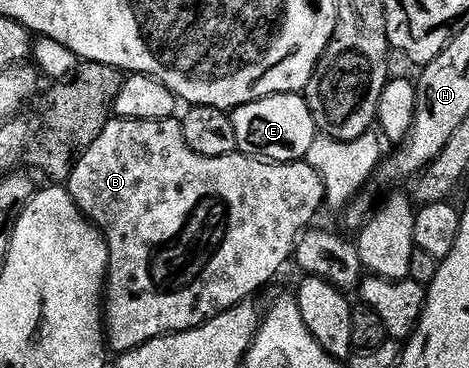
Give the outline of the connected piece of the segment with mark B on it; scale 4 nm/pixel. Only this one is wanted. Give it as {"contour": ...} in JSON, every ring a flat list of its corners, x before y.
{"contour":[[114,117,99,132,95,144,83,152,83,156,75,164,67,183,69,195,81,209,82,214,101,231,109,249,109,273,103,295,103,321,107,335,107,346,110,351,124,352,139,348,145,342,162,338,164,334,178,334,180,330,190,330,202,326,209,318,230,310,241,302,250,301,256,290,261,290,281,269,285,261,295,254,297,239,303,231,310,227,313,217,325,206,325,189,321,177,307,160,299,162,267,162,263,158,251,158,248,154,235,153,227,156,211,156,204,158,191,148,187,148,187,140,183,140,181,123,176,117,163,120,131,120]]}

